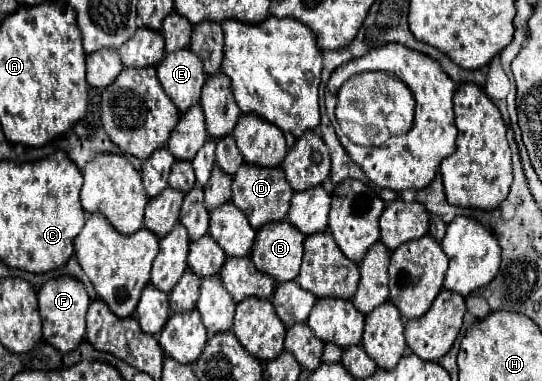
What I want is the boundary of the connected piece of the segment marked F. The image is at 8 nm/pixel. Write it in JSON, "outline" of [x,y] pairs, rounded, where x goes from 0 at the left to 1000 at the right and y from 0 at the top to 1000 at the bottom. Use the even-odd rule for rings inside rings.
{"outline":[[[137,727],[92,732],[89,743],[81,743],[74,753],[70,795],[74,795],[81,895],[114,927],[137,921],[155,895],[155,874],[159,874],[159,816],[166,801],[166,780],[162,780],[155,748]]]}

